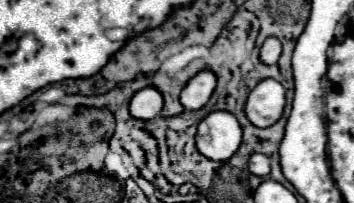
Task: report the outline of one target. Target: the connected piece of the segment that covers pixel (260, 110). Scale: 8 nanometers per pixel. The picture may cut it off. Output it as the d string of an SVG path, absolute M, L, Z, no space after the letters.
M262 79L248 95L246 117L256 127L270 127L280 119L284 105L284 87L276 79Z

